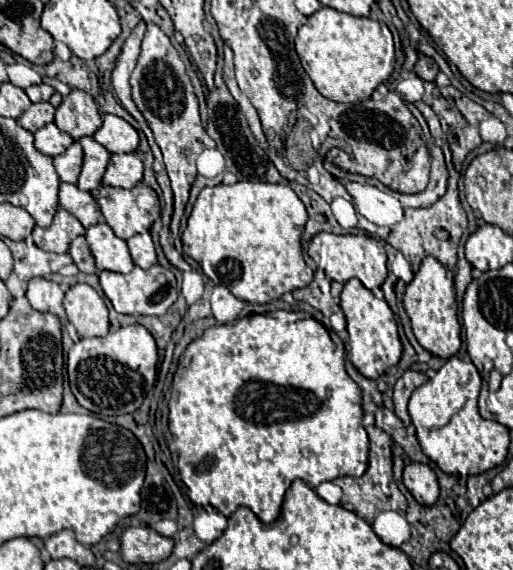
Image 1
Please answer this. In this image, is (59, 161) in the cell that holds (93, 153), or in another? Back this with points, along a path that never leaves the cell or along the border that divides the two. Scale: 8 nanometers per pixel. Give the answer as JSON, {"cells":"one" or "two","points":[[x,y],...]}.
{"cells":"two","points":[[76,184],[78,178],[80,177],[82,171],[82,164],[84,161],[84,151],[82,145],[78,141]]}

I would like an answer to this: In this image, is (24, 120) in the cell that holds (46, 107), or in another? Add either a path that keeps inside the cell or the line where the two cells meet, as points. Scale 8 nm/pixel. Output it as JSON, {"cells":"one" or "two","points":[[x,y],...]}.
{"cells":"one","points":[[35,110]]}

